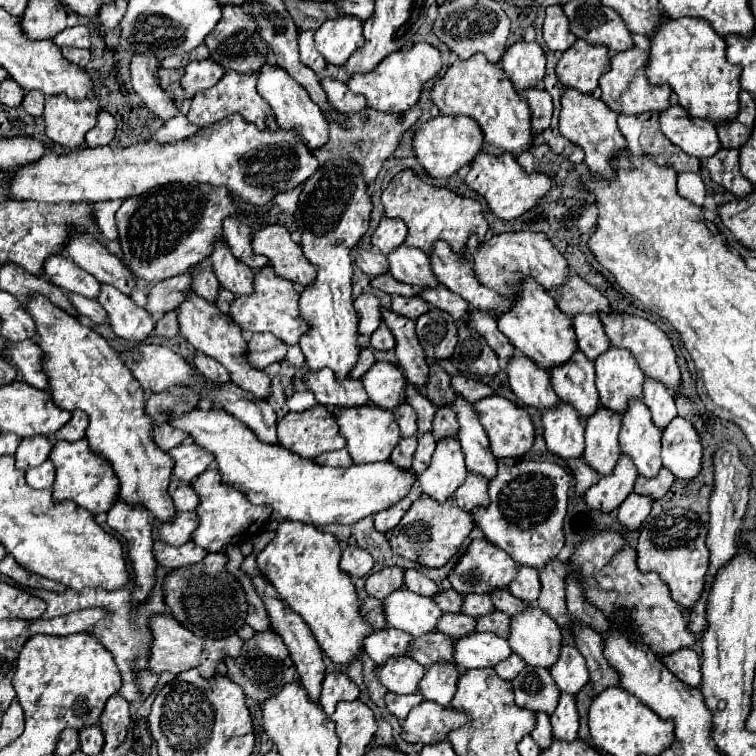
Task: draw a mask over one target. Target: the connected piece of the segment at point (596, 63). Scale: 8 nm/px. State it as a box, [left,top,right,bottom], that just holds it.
[556,39,610,93]

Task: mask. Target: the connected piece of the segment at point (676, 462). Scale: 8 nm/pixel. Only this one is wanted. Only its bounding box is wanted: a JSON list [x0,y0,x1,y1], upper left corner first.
[662,417,702,479]

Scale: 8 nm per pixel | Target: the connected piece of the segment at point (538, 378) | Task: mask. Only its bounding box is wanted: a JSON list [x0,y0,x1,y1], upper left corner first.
[506,353,558,411]

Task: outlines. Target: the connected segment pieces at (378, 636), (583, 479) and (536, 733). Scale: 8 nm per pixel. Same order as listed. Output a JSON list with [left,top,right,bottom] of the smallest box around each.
[[362,627,412,665],[566,457,600,495],[530,711,552,749]]

